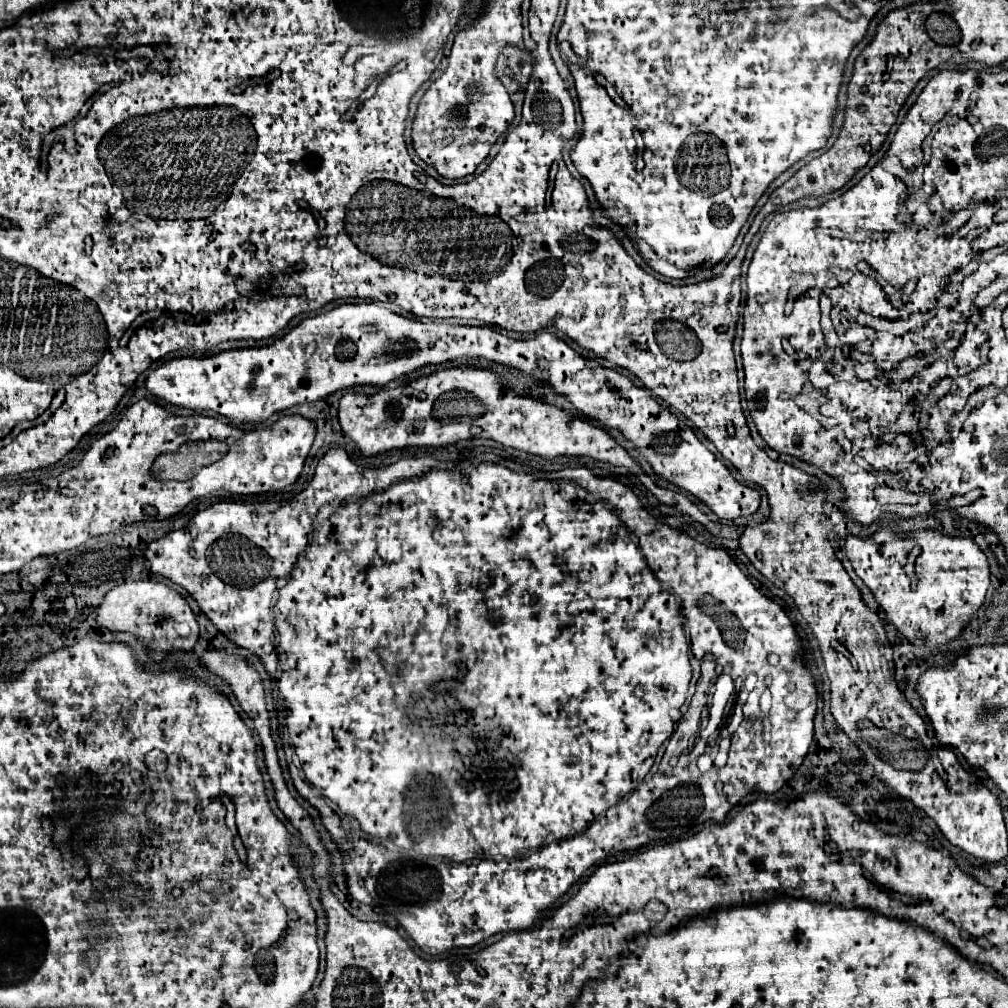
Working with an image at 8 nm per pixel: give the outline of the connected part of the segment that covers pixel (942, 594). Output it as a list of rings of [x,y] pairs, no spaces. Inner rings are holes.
[[[895,525],[879,527],[879,531],[867,539],[861,539],[857,535],[847,535],[845,539],[847,559],[851,561],[855,573],[863,579],[863,583],[873,591],[879,605],[885,609],[887,617],[893,621],[893,625],[903,637],[907,637],[911,643],[929,647],[933,653],[943,653],[947,649],[949,639],[961,633],[961,629],[969,623],[971,615],[981,607],[985,599],[985,591],[989,587],[987,555],[969,537],[953,537],[937,529],[919,529],[901,537],[899,531],[893,531],[893,527]],[[913,545],[919,545],[919,555],[915,557],[915,565],[913,565],[915,577],[909,577],[909,551],[913,549]]]

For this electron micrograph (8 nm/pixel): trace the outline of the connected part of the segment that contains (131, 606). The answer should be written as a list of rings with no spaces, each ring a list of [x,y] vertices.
[[[133,581],[111,589],[97,611],[97,626],[109,631],[126,631],[137,637],[143,645],[159,653],[191,651],[197,643],[199,627],[185,597],[163,583]]]

